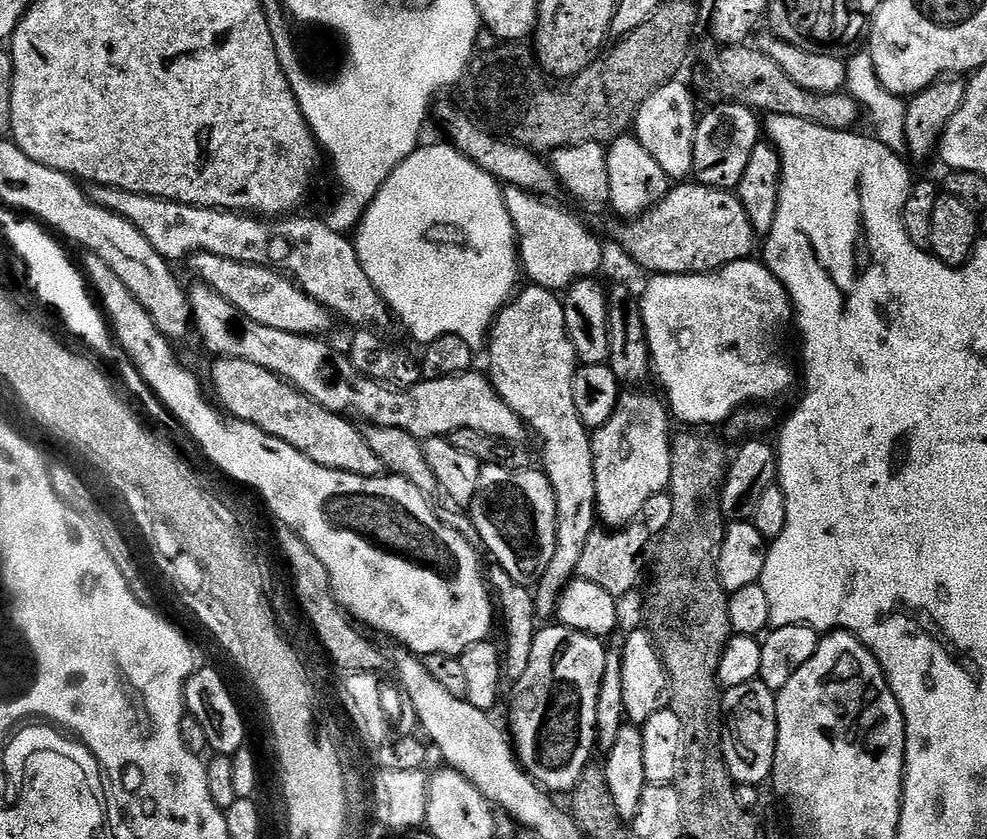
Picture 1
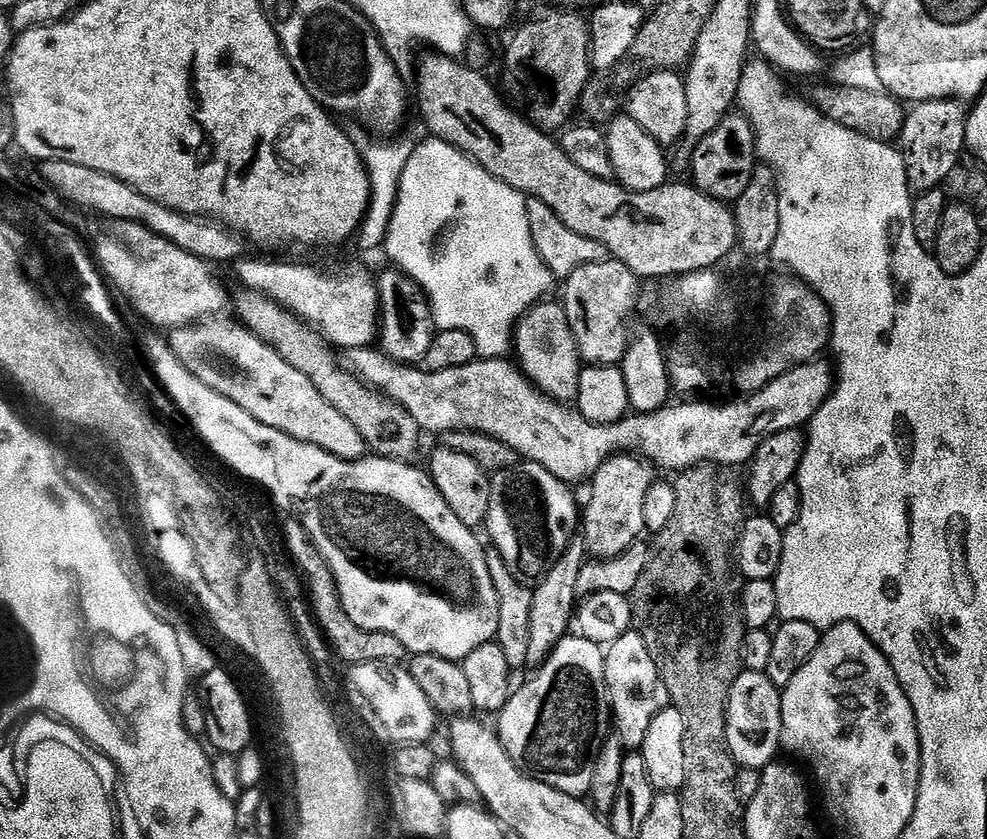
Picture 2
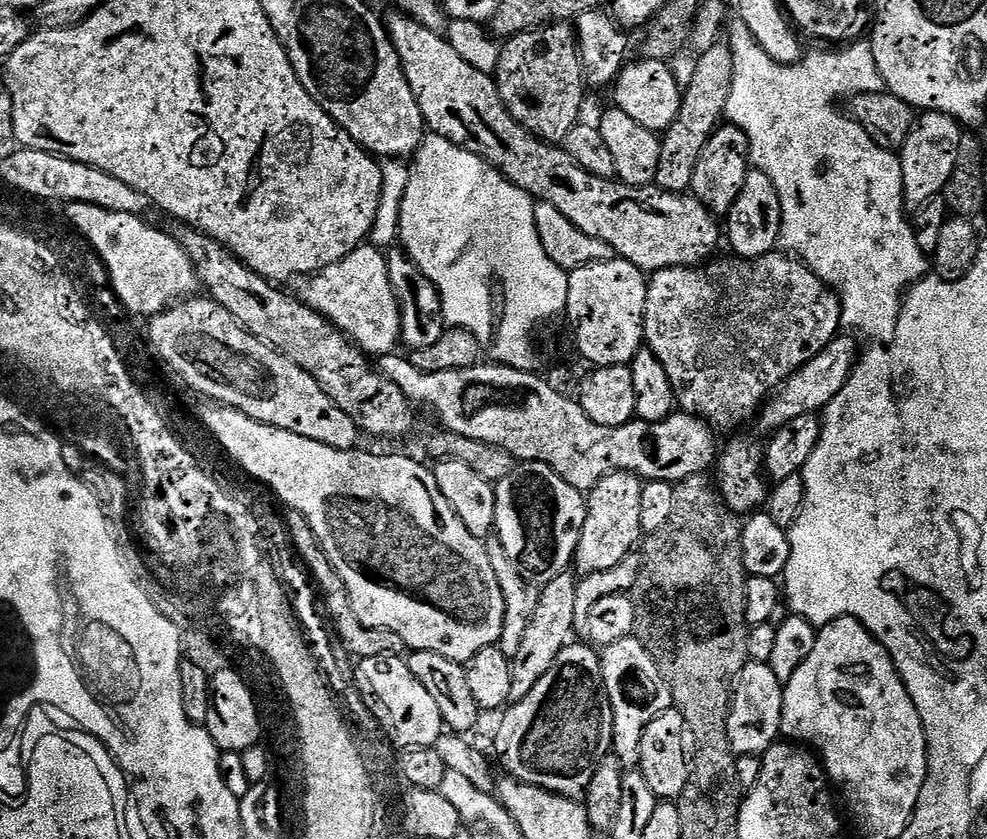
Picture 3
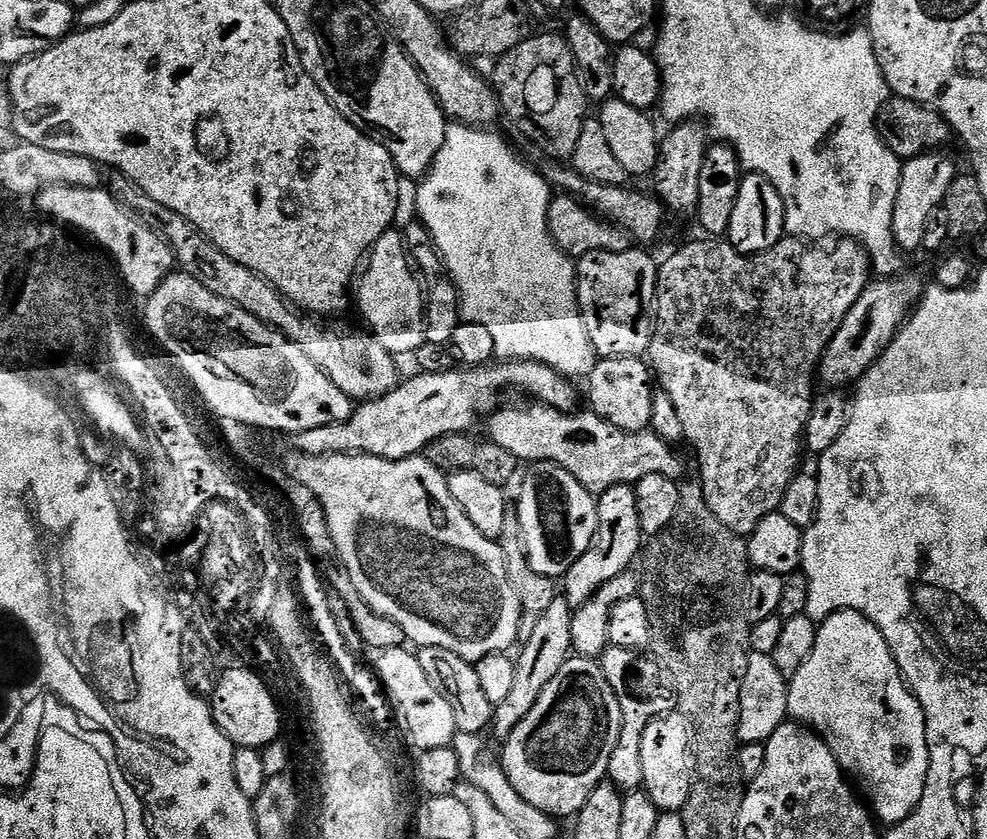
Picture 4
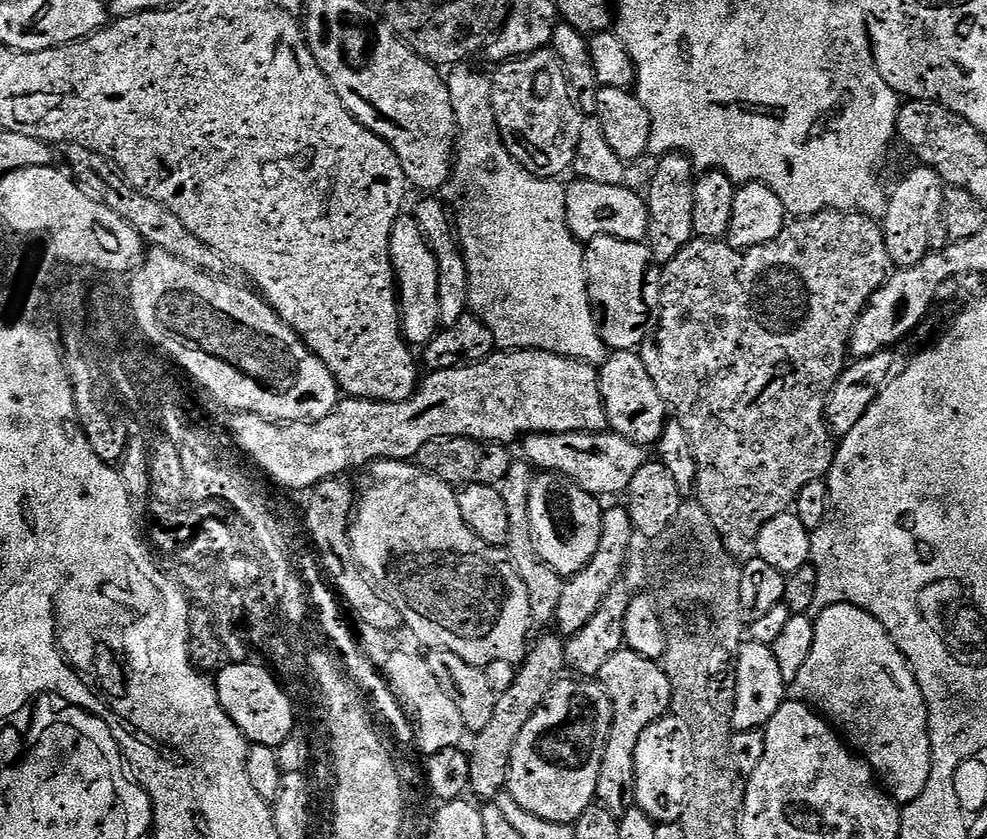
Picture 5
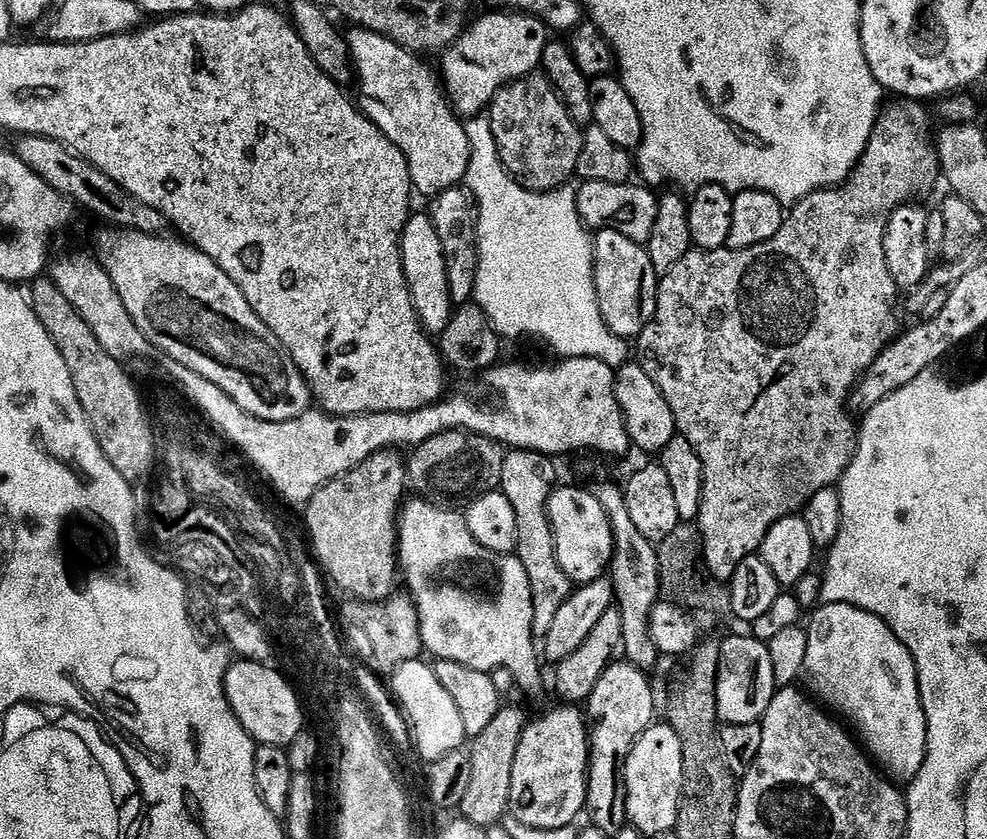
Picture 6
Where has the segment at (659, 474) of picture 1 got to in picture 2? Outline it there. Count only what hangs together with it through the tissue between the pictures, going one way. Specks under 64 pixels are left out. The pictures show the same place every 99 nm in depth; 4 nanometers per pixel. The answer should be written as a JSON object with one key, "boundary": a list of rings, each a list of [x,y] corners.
{"boundary":[[[617,454],[609,458],[596,475],[591,477],[592,493],[588,496],[588,505],[582,508],[582,539],[584,547],[595,559],[609,560],[637,543],[645,535],[642,522],[642,505],[646,503],[646,490],[654,483],[654,468],[647,459],[636,454]]]}

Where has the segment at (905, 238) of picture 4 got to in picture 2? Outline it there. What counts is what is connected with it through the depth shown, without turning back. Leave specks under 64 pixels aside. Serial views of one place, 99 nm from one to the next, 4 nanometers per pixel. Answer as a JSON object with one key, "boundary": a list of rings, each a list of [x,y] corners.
{"boundary":[[[960,98],[927,100],[921,104],[912,104],[907,109],[898,137],[898,151],[904,160],[906,178],[913,193],[941,187],[950,170],[961,163],[960,151],[963,153],[966,148],[969,111],[969,105]]]}

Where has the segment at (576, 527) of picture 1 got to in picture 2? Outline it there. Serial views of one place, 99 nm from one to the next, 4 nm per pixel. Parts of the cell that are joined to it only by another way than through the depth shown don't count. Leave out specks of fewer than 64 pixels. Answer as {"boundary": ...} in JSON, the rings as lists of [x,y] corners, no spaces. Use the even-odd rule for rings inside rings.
{"boundary":[[[548,303],[534,304],[520,317],[514,329],[514,360],[519,370],[549,400],[572,402],[578,394],[578,378],[582,367],[580,347],[576,345],[570,330],[563,303]],[[573,539],[568,548],[558,558],[558,562],[535,585],[530,602],[530,654],[529,665],[539,666],[552,653],[554,646],[569,635],[572,617],[578,607],[578,570],[586,563],[586,549],[583,539]]]}

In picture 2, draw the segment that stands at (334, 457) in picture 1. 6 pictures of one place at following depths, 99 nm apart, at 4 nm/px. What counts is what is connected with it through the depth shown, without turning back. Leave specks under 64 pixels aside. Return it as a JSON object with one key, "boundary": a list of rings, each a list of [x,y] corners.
{"boundary":[[[220,322],[177,328],[171,333],[170,343],[174,354],[192,374],[206,382],[206,386],[218,390],[218,394],[230,398],[230,402],[238,402],[238,406],[242,406],[246,414],[258,418],[258,422],[274,430],[282,430],[282,434],[290,434],[290,438],[298,438],[298,442],[318,446],[343,460],[364,459],[366,445],[362,434],[358,434],[358,429],[346,417],[338,414],[338,410],[334,410],[334,406],[330,406],[330,402],[326,402],[322,394],[318,394],[318,386],[314,386],[314,382],[310,382],[310,378],[306,378],[302,370],[294,370],[294,366],[290,366],[290,362],[286,362],[282,354],[275,352],[271,346],[262,342],[239,323],[216,323]]]}

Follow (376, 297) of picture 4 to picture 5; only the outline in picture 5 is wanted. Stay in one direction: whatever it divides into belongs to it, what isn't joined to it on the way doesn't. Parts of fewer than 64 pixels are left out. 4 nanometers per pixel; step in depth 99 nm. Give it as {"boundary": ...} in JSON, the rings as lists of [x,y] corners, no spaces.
{"boundary":[[[401,214],[394,222],[394,230],[390,234],[390,258],[398,285],[402,335],[409,345],[427,345],[441,327],[438,314],[438,266],[432,247],[422,234],[415,215]]]}

